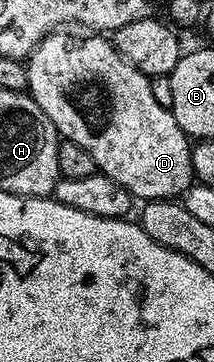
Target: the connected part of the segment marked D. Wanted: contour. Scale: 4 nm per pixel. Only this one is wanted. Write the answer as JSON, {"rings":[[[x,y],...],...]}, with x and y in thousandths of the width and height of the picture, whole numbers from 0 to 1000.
{"rings":[[[276,83],[252,94],[210,102],[173,133],[159,133],[121,169],[126,193],[126,238],[121,251],[173,287],[192,293],[192,304],[210,304],[210,315],[229,315],[229,326],[248,337],[248,348],[276,365],[280,378],[299,387],[336,387],[360,392],[360,403],[379,403],[379,414],[416,414],[416,425],[435,425],[435,448],[449,467],[481,483],[528,492],[528,503],[547,503],[565,514],[584,514],[584,525],[612,533],[617,544],[645,547],[654,555],[696,552],[818,552],[850,544],[855,533],[893,517],[916,494],[902,470],[902,448],[893,445],[897,390],[846,359],[846,348],[827,348],[827,326],[808,326],[794,298],[752,293],[752,282],[734,282],[734,271],[715,271],[715,249],[706,246],[706,213],[687,210],[659,193],[640,193],[589,160],[547,141],[533,119],[495,97],[481,94],[388,94],[407,99],[308,99],[308,86]]]}

